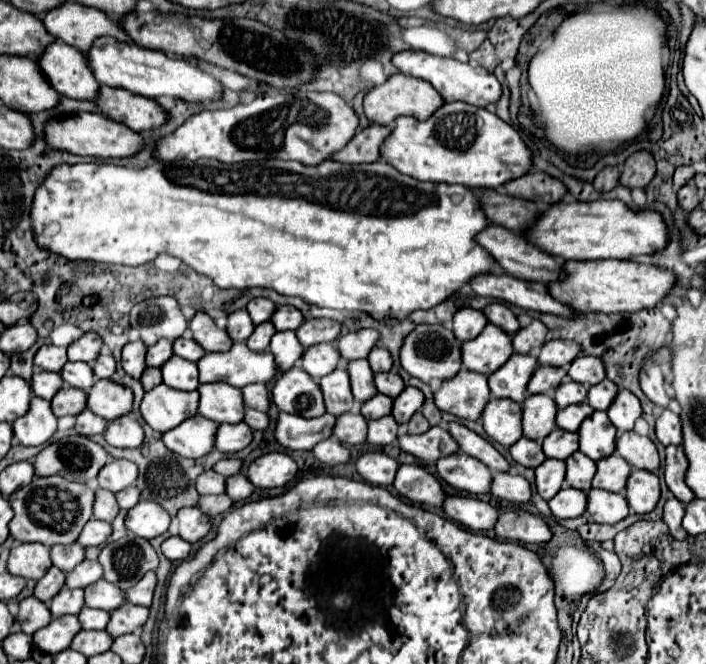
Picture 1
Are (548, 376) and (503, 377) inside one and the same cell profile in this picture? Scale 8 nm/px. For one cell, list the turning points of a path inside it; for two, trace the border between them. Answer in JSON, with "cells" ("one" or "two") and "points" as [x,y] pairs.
{"cells":"two","points":[[528,396],[526,388],[528,382],[530,381],[531,375],[535,372],[535,369],[538,368],[538,365]]}

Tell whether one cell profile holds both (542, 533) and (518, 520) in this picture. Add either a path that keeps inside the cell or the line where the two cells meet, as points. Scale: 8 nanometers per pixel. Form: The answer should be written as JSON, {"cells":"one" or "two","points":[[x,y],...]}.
{"cells":"one","points":[[525,536]]}

